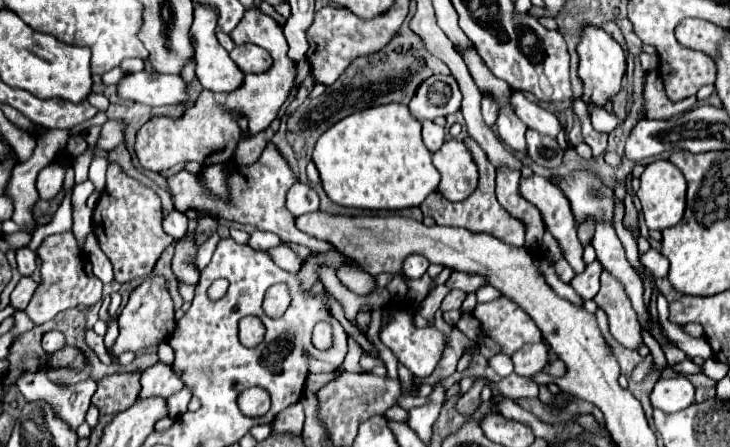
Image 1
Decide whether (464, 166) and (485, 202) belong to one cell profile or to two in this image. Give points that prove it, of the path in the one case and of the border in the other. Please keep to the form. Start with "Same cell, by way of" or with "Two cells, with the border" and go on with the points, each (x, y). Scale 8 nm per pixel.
Two cells, with the border (437, 191), (438, 195), (443, 196), (444, 199), (455, 203), (466, 200), (476, 190), (478, 184), (477, 165), (463, 141)

